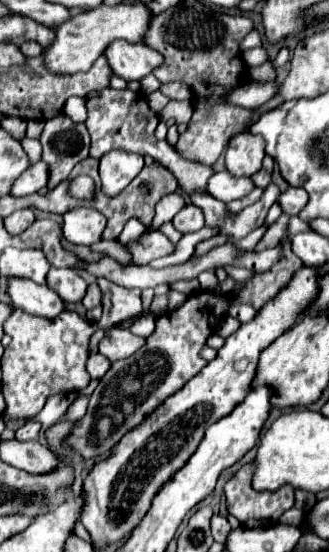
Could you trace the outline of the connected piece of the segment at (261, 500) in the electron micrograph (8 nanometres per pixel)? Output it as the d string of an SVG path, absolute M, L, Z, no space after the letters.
M254 461L242 465L240 471L226 483L224 495L226 495L226 505L228 505L230 515L234 515L244 527L260 529L260 527L276 523L280 519L280 515L294 505L294 489L292 487L280 487L278 491L254 491L254 487L250 487L254 467L256 467Z

